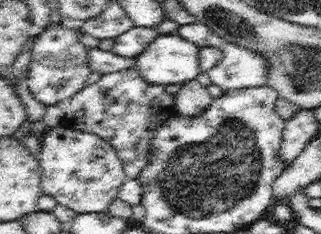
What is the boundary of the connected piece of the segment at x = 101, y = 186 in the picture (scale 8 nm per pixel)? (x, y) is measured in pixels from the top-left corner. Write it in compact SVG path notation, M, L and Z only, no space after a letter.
M63 125L49 128L42 136L39 161L44 166L44 193L57 197L60 204L79 214L108 212L129 180L116 146L101 134Z

